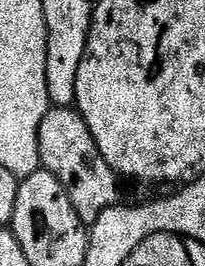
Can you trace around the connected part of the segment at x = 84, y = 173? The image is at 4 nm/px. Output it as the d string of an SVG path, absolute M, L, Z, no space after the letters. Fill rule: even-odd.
M50 107L46 112L39 126L39 158L41 168L59 178L63 190L67 190L71 206L75 206L75 214L79 214L82 224L92 226L108 208L118 203L119 177L111 166L107 166L81 113L72 107Z

